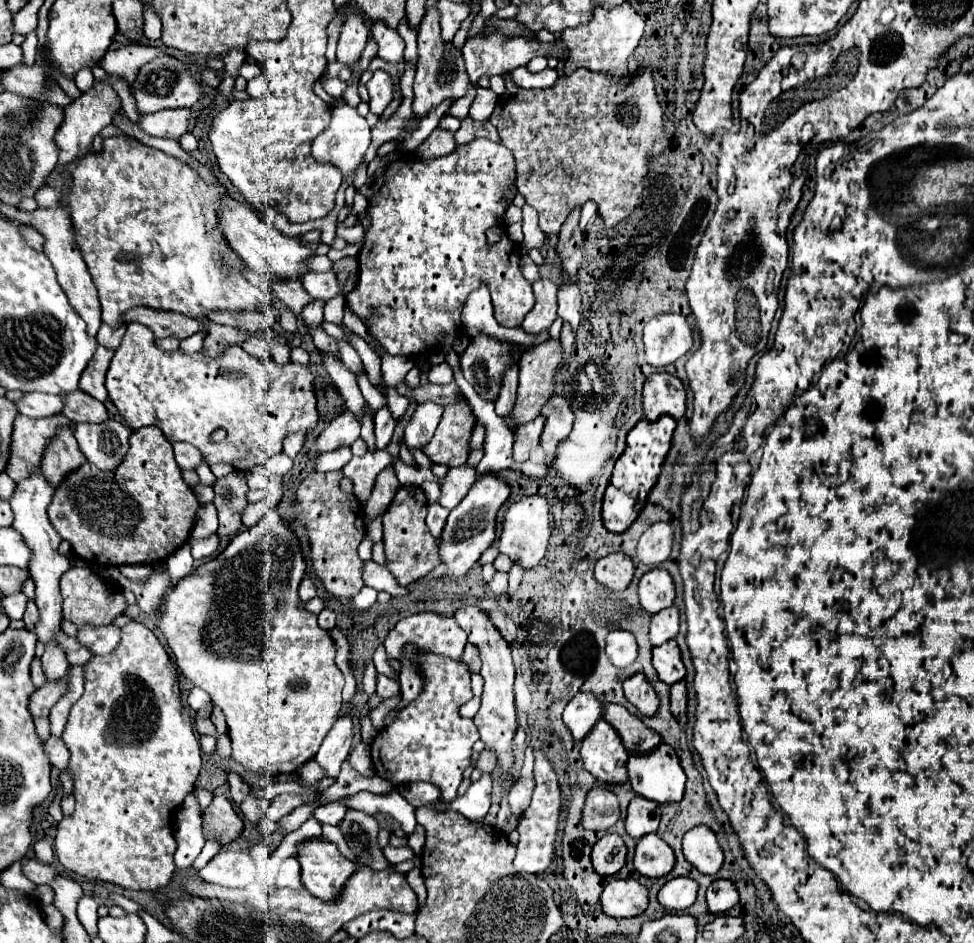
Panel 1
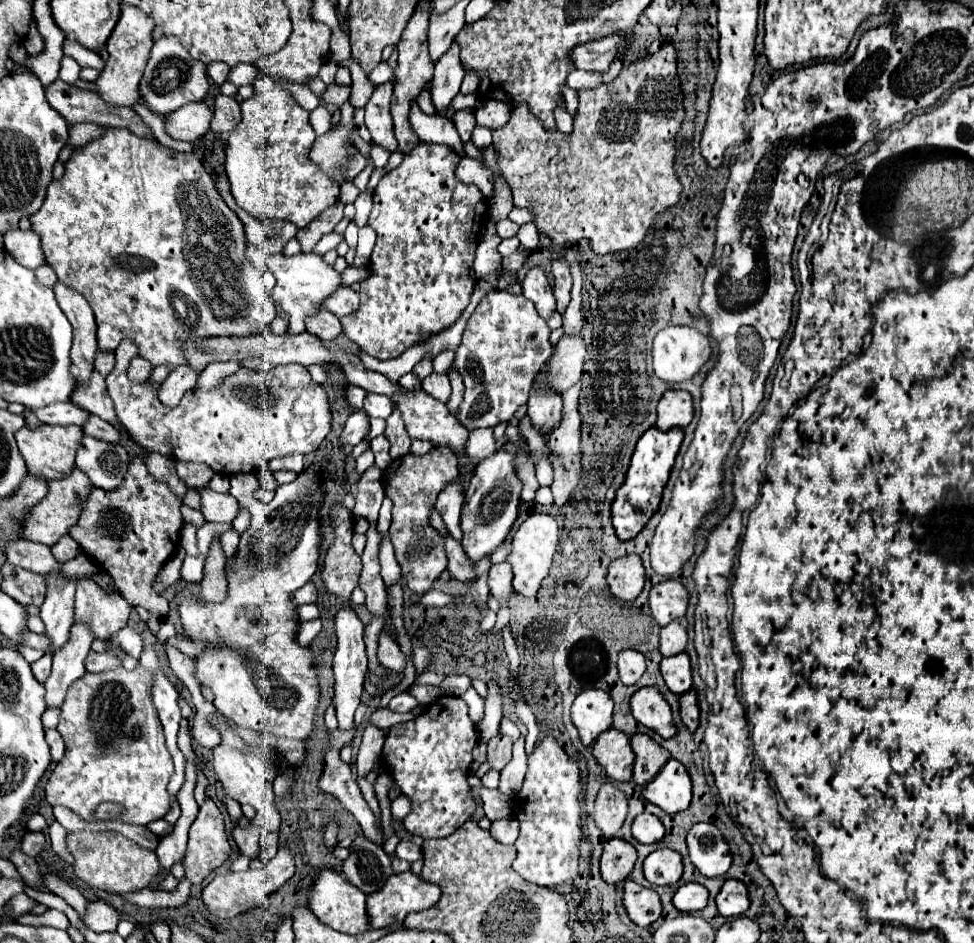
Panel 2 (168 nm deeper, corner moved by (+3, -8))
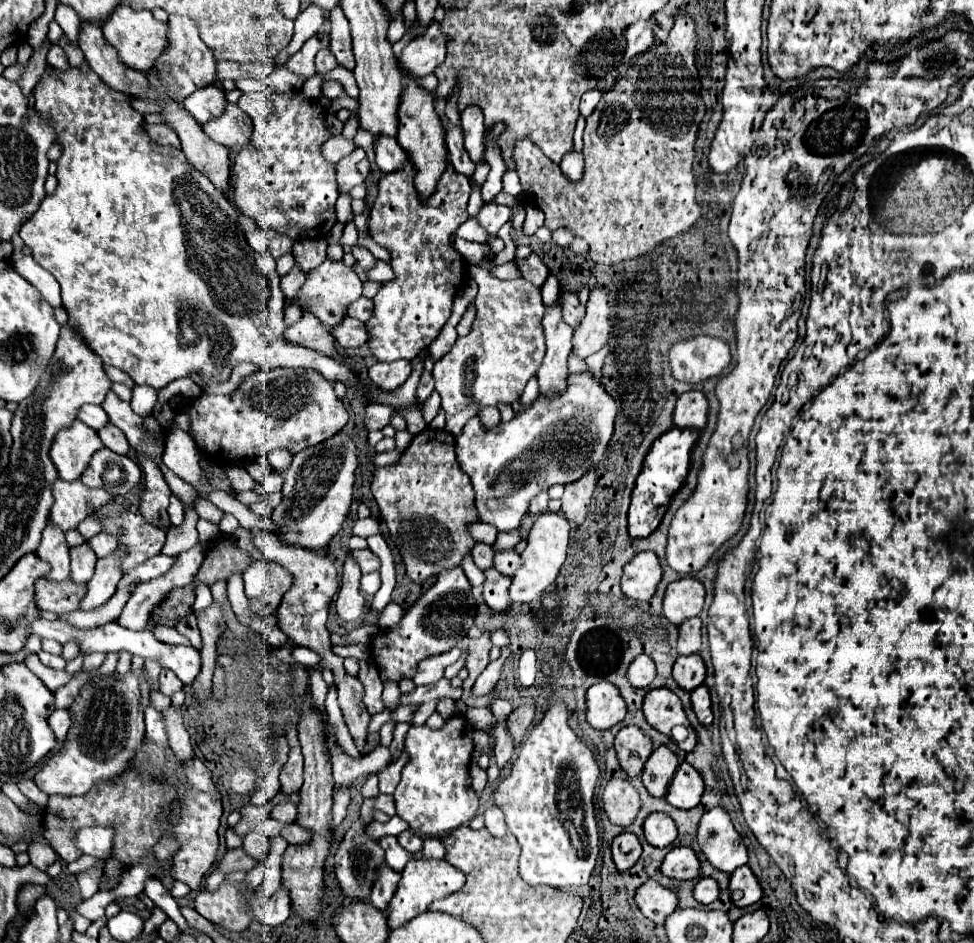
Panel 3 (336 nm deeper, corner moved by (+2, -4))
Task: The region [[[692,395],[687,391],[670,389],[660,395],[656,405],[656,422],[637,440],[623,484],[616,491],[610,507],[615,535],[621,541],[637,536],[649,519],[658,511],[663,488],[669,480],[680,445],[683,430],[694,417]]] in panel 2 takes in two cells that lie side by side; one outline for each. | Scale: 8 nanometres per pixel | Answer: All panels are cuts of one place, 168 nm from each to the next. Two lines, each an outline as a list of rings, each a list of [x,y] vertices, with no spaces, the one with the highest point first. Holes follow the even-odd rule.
[[[670,389],[660,395],[656,405],[655,426],[660,431],[673,427],[685,428],[694,417],[692,395],[687,391]]]
[[[651,427],[637,440],[623,484],[616,491],[610,507],[615,535],[621,541],[636,537],[658,511],[663,488],[668,483],[675,458],[684,440],[683,432],[678,427],[673,427],[669,431],[660,431],[657,427]]]

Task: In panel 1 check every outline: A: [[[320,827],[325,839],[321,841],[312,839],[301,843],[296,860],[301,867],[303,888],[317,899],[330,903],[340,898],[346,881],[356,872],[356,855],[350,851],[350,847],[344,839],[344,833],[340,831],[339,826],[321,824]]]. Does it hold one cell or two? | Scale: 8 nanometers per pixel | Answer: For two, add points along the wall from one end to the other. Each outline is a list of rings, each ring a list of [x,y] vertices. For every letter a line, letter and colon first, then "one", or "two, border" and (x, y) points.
A: two, border (324, 840), (333, 842), (347, 858), (355, 863)

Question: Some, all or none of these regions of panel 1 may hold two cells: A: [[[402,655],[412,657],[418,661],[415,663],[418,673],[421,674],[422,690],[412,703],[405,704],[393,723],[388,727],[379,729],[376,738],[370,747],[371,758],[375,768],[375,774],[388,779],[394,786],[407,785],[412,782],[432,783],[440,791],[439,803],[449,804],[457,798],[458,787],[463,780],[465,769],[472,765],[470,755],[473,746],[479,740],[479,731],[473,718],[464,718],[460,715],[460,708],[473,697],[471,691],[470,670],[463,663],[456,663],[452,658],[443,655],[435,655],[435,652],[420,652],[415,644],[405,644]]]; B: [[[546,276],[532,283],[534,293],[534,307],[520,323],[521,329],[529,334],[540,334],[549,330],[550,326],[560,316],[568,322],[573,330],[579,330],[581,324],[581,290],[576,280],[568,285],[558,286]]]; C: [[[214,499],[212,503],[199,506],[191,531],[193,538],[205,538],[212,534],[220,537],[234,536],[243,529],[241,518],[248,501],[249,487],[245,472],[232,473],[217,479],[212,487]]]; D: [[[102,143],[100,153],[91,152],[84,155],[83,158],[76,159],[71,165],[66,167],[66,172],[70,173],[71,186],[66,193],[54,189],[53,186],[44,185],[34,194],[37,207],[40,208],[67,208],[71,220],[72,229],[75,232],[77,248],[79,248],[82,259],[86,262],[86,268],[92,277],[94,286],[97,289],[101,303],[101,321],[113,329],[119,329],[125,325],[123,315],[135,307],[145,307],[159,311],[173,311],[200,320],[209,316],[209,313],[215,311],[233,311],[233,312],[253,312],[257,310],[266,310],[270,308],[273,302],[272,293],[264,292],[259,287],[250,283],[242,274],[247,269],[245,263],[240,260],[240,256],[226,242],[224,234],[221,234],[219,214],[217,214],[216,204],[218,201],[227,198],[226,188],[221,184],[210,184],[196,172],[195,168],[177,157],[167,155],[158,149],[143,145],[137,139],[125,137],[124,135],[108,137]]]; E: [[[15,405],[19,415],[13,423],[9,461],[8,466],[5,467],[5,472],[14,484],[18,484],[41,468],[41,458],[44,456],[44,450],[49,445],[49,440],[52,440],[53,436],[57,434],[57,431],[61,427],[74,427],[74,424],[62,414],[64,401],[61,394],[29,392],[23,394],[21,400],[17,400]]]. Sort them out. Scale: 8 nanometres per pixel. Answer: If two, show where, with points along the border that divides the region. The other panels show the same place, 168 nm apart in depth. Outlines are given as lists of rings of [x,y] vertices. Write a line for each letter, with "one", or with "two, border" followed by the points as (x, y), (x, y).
A: one
B: two, border (559, 287), (556, 293), (557, 315)
C: two, border (212, 502), (218, 519), (217, 533)
D: one
E: two, border (19, 414), (33, 417), (61, 414)

